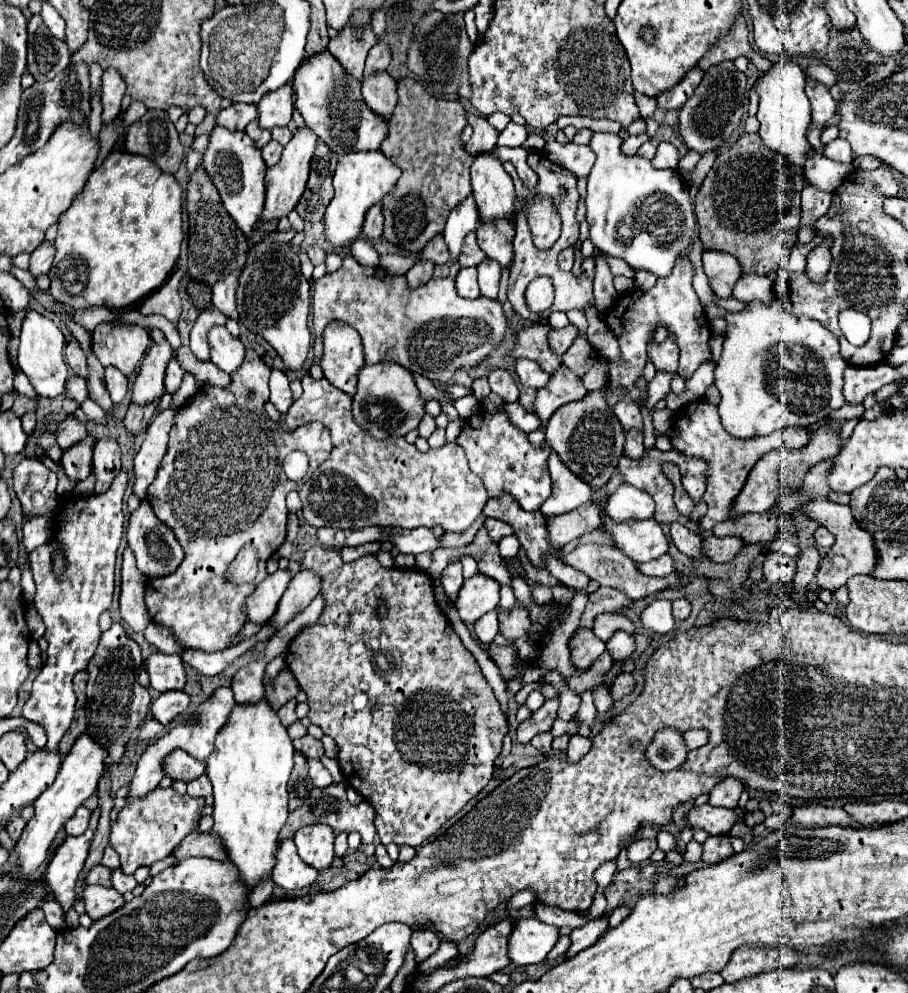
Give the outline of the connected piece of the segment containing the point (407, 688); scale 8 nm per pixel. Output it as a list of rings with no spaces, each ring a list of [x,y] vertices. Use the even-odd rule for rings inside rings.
[[[312,546],[302,560],[302,568],[312,570],[314,574],[320,576],[320,594],[324,596],[324,610],[320,614],[320,618],[316,620],[316,624],[302,628],[296,638],[292,640],[288,654],[286,654],[286,664],[292,670],[294,678],[298,680],[300,688],[306,692],[308,696],[308,718],[312,724],[318,724],[324,734],[332,736],[336,746],[338,746],[338,764],[342,768],[344,780],[364,796],[366,802],[372,804],[372,808],[376,810],[376,818],[374,818],[374,826],[376,826],[376,834],[380,836],[380,842],[386,846],[390,842],[402,846],[420,846],[422,842],[428,840],[428,836],[432,836],[440,826],[444,826],[448,822],[448,818],[452,818],[454,814],[458,814],[468,800],[472,800],[492,778],[494,772],[494,760],[500,756],[502,752],[502,740],[508,734],[508,720],[506,714],[500,708],[500,702],[494,696],[494,690],[490,688],[488,680],[484,678],[474,654],[470,650],[466,650],[466,646],[462,644],[460,636],[452,630],[448,618],[440,612],[440,608],[434,602],[434,588],[432,588],[432,578],[424,572],[418,570],[400,570],[400,568],[382,568],[382,564],[378,562],[376,554],[366,554],[350,564],[342,562],[340,552],[322,548],[322,546]],[[378,598],[384,598],[384,602],[388,604],[388,618],[386,620],[378,620],[376,618],[376,604]],[[362,642],[364,644],[364,654],[354,656],[350,652],[350,646]]]

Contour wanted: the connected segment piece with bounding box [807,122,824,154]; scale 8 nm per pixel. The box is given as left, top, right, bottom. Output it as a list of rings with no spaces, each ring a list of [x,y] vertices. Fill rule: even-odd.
[[[812,122],[810,124],[810,130],[808,130],[807,138],[808,142],[812,144],[813,148],[815,148],[819,153],[823,154],[824,144],[820,140],[821,131],[816,128],[815,124]]]

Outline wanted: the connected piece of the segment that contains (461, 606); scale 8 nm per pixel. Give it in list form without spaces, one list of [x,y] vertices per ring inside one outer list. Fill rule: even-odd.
[[[472,576],[464,580],[460,594],[456,598],[456,610],[464,624],[474,624],[486,612],[498,606],[500,584],[488,576]]]

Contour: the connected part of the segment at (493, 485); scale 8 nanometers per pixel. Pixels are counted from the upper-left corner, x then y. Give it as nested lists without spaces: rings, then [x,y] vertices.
[[[480,410],[476,416],[466,420],[456,444],[466,450],[470,468],[482,478],[490,496],[508,492],[524,510],[540,510],[540,506],[552,496],[552,478],[546,466],[550,446],[534,448],[528,442],[526,432],[512,426],[506,414],[488,414]]]

